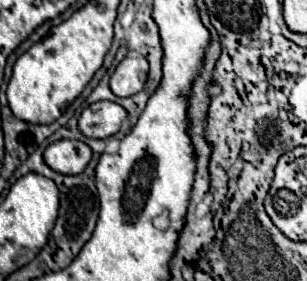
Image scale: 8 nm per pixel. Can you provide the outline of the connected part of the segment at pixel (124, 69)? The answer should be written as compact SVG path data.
M128 54L110 76L110 88L116 96L138 94L148 78L148 60L140 54Z

